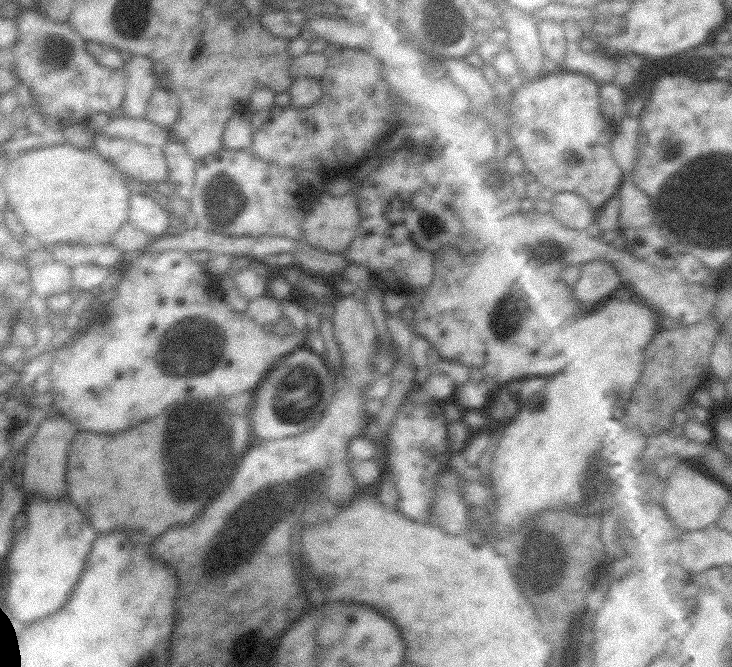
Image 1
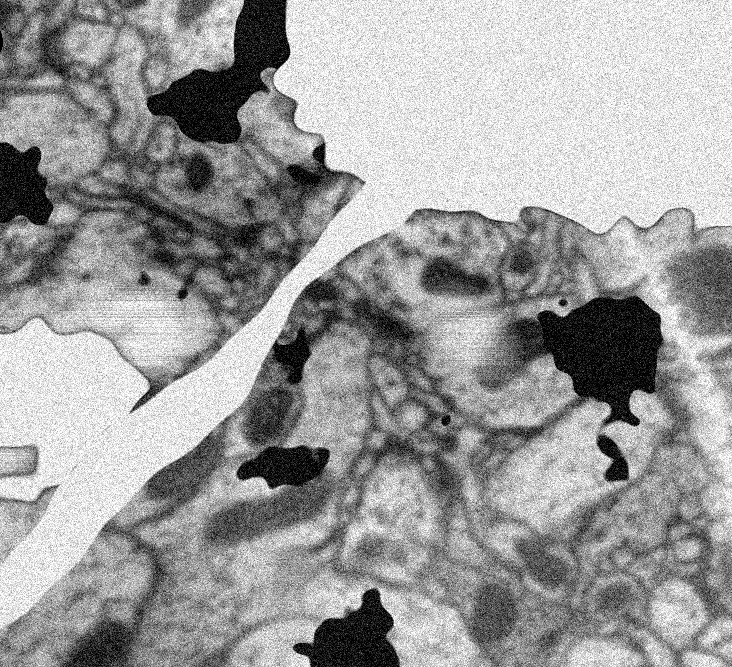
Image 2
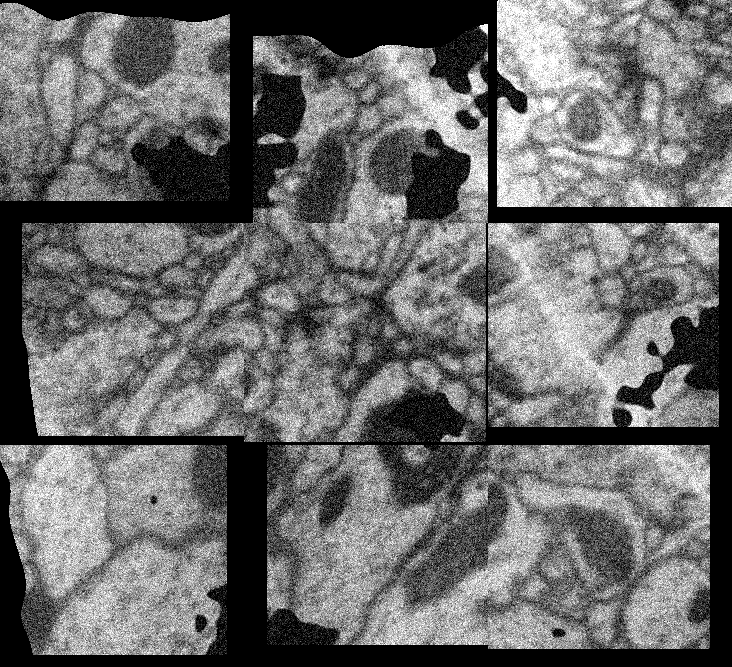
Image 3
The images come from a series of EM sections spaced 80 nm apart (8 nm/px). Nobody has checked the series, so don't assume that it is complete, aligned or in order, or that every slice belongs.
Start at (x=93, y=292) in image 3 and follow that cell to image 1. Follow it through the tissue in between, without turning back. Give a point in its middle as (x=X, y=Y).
(x=51, y=279)

